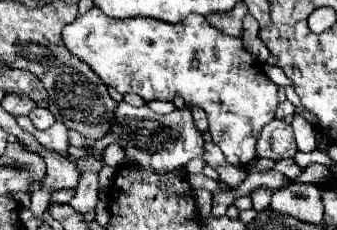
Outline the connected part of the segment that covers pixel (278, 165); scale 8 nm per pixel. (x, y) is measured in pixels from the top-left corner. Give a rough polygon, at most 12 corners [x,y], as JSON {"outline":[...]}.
{"outline":[[293,158],[275,160],[275,172],[285,174],[289,180],[301,174]]}

